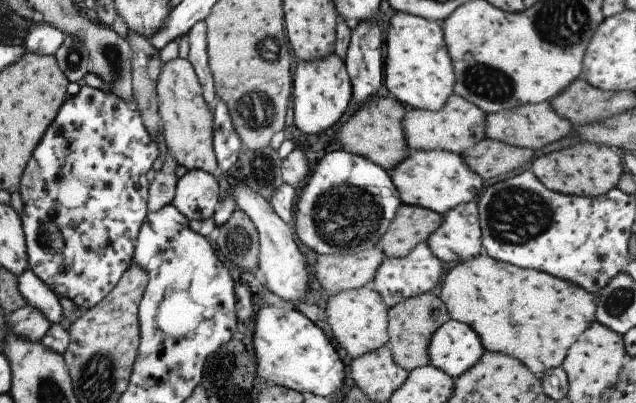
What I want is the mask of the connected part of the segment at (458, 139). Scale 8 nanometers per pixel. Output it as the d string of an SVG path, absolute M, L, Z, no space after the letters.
M456 94L449 95L438 111L414 109L406 105L402 107L406 110L406 114L400 125L410 151L441 149L460 155L463 150L471 148L476 142L485 138L484 112Z

